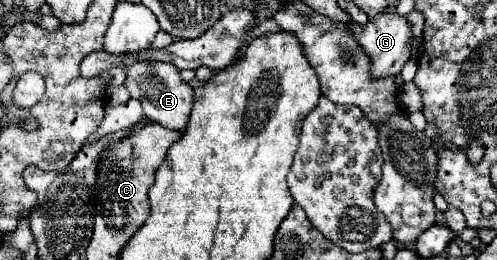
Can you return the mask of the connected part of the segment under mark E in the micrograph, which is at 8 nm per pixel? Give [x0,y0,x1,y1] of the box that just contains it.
[125,62,193,132]

